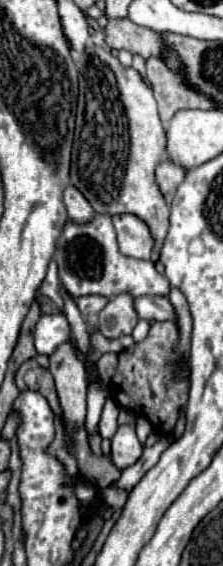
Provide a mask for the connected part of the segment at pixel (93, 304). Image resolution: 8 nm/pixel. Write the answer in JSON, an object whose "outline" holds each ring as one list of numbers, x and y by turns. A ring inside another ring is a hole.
{"outline":[[81,296,77,302,77,308,81,310,83,316,87,314,99,314,105,306,107,306,107,298,105,296]]}

